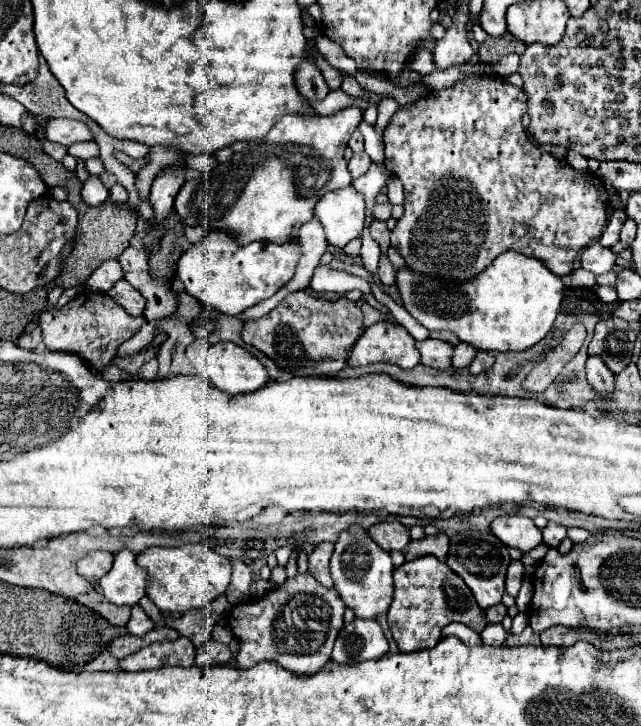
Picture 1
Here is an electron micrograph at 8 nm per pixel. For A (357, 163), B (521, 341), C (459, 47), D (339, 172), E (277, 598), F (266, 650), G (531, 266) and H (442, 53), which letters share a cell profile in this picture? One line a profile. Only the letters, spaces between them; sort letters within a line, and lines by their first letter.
A
B G
C H
D
E F

